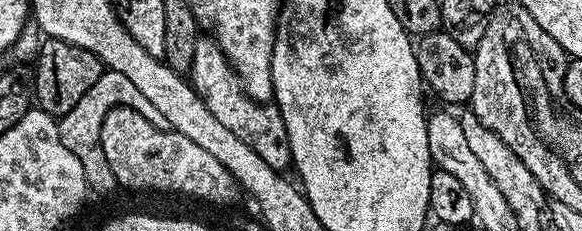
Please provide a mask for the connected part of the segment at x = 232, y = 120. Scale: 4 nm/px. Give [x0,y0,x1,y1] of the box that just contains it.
[188,37,291,172]

